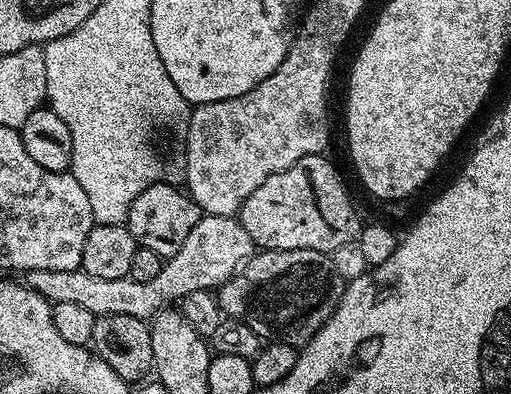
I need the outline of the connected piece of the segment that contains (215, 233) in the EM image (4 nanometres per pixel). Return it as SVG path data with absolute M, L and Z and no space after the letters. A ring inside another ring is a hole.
M204 214L198 220L198 224L190 228L190 236L186 236L186 244L182 244L182 248L178 248L176 255L161 265L158 276L154 276L154 280L139 282L129 277L118 280L98 280L90 276L90 272L82 269L30 270L26 274L26 284L50 303L79 304L81 308L87 308L91 314L97 316L134 316L141 320L151 320L160 311L179 303L181 298L190 296L190 292L215 291L223 282L230 280L253 253L254 247L250 236L246 228L242 228L239 220L235 217Z

